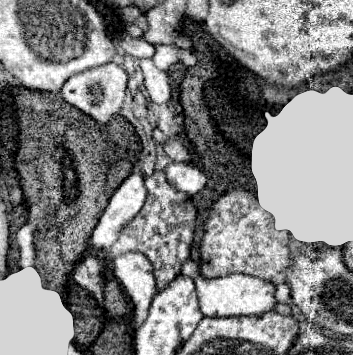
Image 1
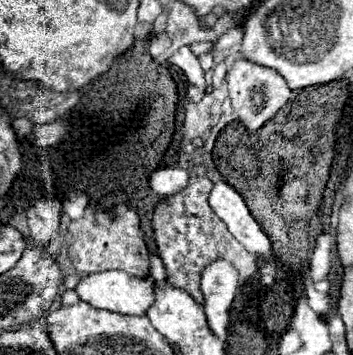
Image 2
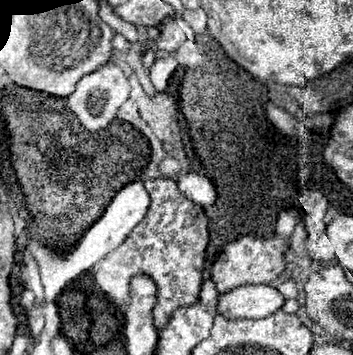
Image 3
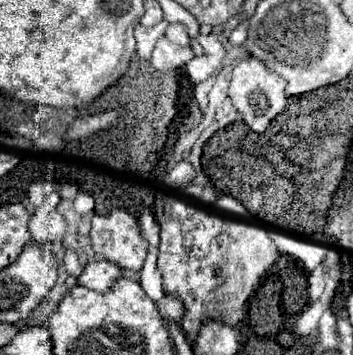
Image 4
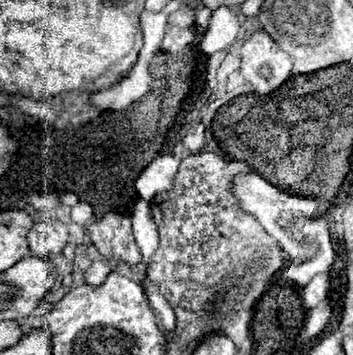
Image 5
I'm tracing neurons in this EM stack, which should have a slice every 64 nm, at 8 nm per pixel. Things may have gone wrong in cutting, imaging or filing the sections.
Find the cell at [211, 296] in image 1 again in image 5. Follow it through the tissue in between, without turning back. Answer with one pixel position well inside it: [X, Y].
[94, 276]

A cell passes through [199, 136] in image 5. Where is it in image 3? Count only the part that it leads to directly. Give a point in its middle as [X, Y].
[170, 168]

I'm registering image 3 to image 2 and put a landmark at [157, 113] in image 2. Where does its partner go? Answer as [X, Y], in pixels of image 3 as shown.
[206, 120]

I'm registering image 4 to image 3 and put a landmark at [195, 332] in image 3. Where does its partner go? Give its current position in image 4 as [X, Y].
[167, 312]

